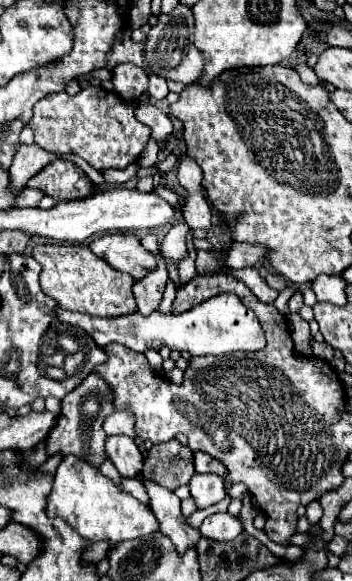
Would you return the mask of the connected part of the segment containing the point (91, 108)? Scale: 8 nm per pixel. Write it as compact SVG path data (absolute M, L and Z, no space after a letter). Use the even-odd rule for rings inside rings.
M89 86L81 90L77 96L69 96L67 92L59 94L49 94L43 100L39 100L33 108L33 118L29 122L33 134L35 134L35 144L41 146L47 152L57 152L57 154L77 154L81 156L89 166L95 170L107 170L107 168L127 168L129 164L137 162L141 150L145 148L151 128L141 124L135 118L135 104L121 100L115 92L109 92L101 86Z

